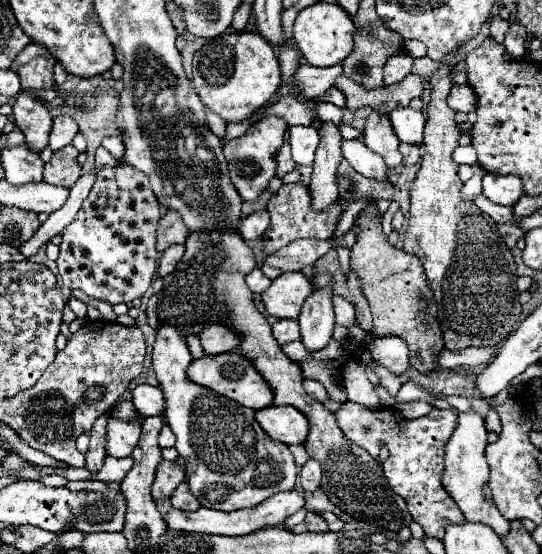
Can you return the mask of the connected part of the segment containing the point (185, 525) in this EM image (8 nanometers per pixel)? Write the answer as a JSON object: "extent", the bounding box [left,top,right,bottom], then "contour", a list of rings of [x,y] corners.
{"extent":[165,490,305,536],"contour":[[[291,490],[291,492],[273,494],[273,498],[261,502],[255,508],[249,508],[249,510],[219,512],[219,510],[211,510],[211,508],[199,508],[197,512],[181,512],[181,510],[173,508],[167,514],[165,522],[169,524],[171,530],[199,532],[199,534],[221,534],[221,536],[243,536],[243,534],[251,534],[251,532],[265,528],[265,526],[281,526],[291,514],[295,514],[299,508],[303,508],[303,504],[305,504],[303,494],[299,490]]]}

